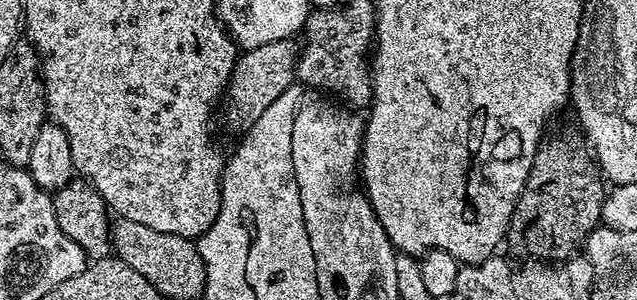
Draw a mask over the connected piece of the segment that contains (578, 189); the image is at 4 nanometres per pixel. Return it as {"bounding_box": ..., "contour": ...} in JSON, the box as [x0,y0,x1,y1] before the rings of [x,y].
{"bounding_box":[506,128,606,262],"contour":[[[560,128],[557,132],[549,131],[541,139],[532,156],[530,174],[526,178],[524,189],[520,191],[520,197],[516,199],[514,214],[508,223],[506,244],[512,247],[513,257],[524,256],[520,258],[527,258],[532,262],[567,260],[579,249],[576,247],[579,244],[581,247],[587,241],[588,235],[601,223],[600,215],[606,195],[606,184],[586,143],[583,131],[573,128]]]}

